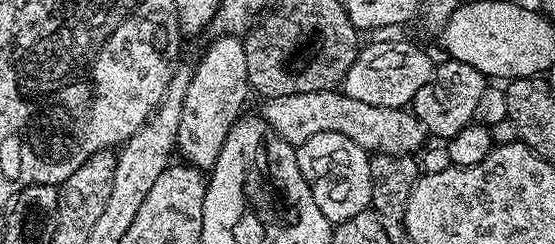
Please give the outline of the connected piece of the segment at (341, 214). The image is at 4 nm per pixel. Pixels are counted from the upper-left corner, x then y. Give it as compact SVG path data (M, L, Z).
M314 134L314 138L296 148L296 157L298 170L302 170L302 178L306 178L318 210L326 214L333 226L346 222L346 218L354 218L354 214L369 211L372 202L369 153L358 142L346 138L346 134Z

